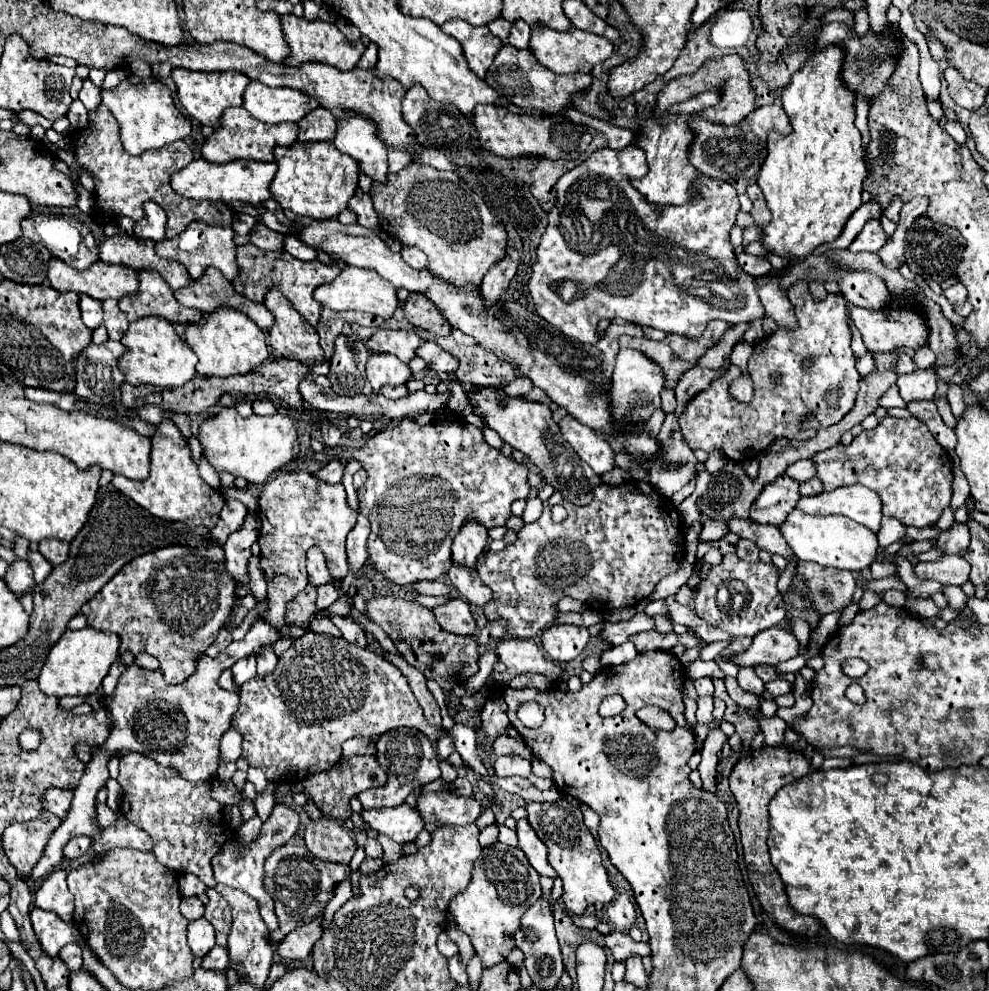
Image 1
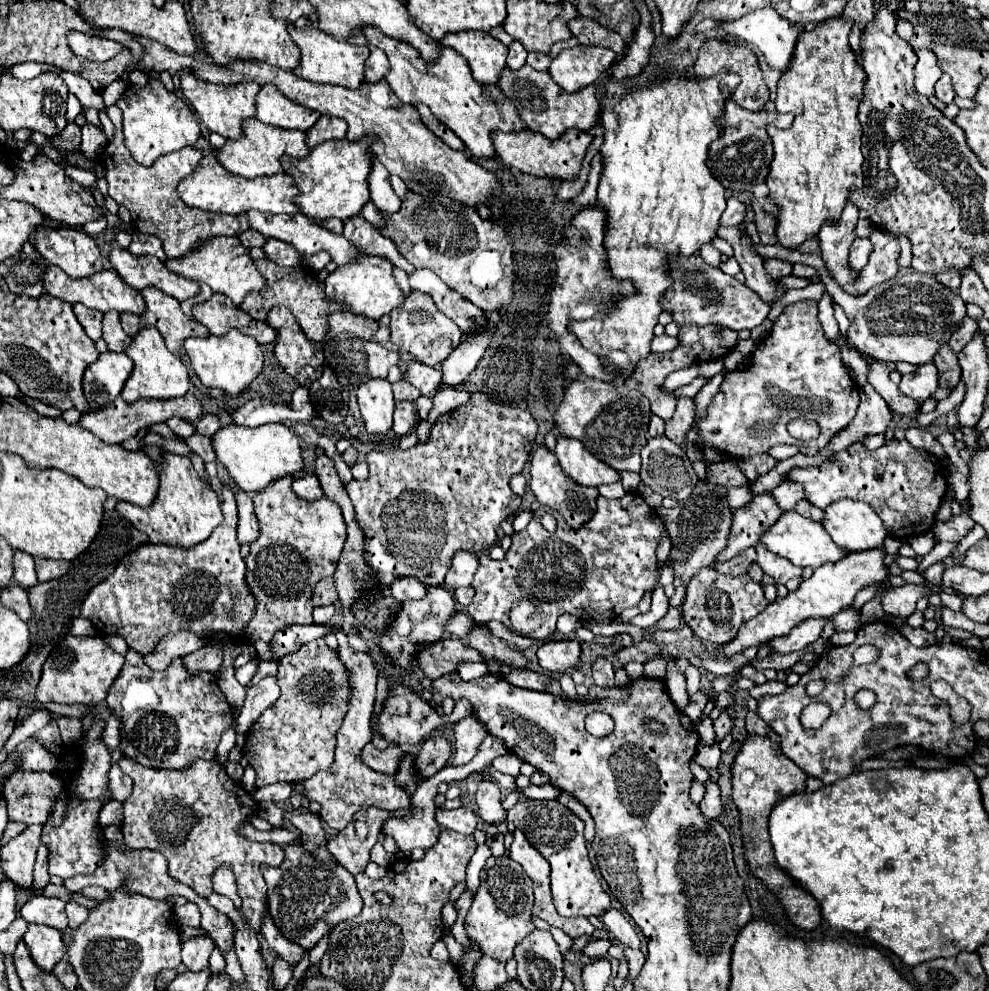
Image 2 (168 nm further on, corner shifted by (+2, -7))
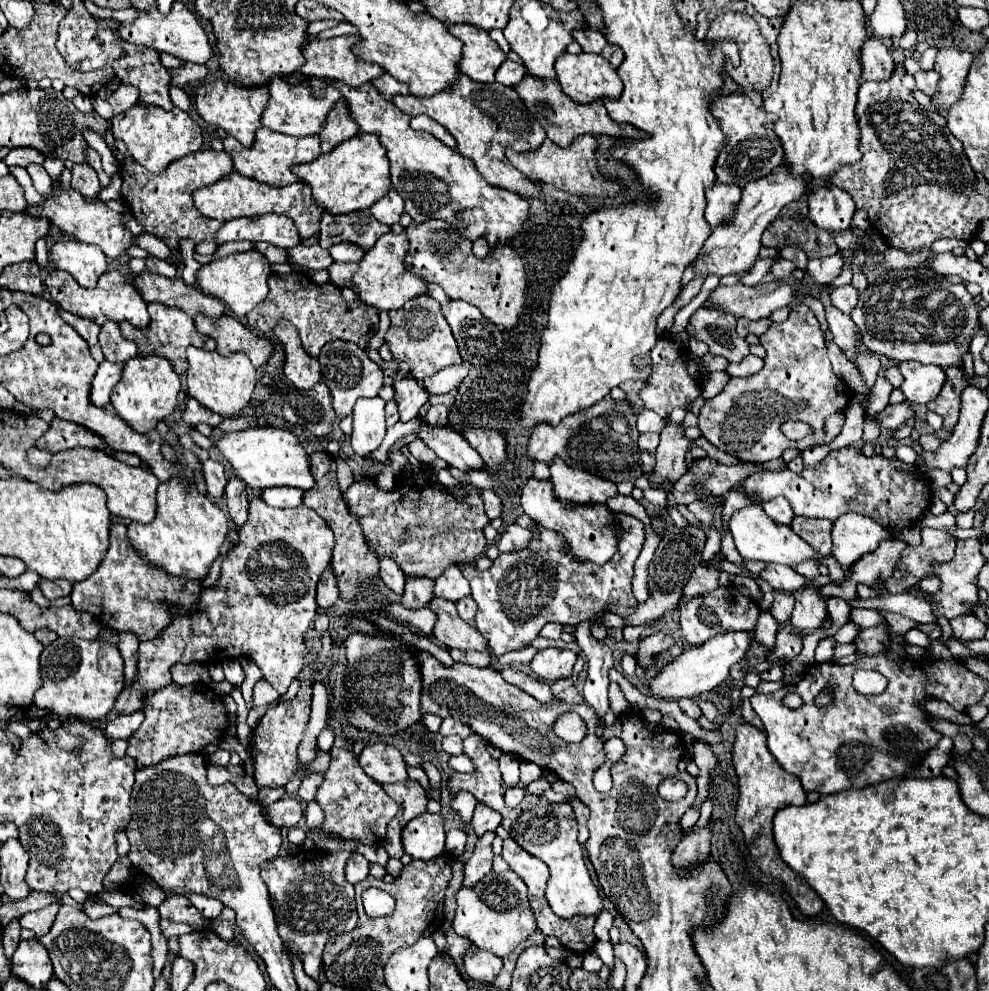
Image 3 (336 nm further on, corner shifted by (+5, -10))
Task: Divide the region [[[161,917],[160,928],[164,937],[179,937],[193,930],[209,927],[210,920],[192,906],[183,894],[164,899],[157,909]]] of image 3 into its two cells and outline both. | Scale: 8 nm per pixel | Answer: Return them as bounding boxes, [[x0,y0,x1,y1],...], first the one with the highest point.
[[157,894,210,930],[160,920,193,937]]

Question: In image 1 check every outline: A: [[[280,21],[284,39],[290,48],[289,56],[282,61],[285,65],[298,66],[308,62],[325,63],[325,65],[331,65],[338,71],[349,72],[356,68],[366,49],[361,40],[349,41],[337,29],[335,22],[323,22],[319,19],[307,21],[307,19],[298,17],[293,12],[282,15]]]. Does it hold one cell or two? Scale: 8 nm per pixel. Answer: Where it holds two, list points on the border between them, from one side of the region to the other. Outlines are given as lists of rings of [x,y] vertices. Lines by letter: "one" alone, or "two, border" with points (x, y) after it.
A: one

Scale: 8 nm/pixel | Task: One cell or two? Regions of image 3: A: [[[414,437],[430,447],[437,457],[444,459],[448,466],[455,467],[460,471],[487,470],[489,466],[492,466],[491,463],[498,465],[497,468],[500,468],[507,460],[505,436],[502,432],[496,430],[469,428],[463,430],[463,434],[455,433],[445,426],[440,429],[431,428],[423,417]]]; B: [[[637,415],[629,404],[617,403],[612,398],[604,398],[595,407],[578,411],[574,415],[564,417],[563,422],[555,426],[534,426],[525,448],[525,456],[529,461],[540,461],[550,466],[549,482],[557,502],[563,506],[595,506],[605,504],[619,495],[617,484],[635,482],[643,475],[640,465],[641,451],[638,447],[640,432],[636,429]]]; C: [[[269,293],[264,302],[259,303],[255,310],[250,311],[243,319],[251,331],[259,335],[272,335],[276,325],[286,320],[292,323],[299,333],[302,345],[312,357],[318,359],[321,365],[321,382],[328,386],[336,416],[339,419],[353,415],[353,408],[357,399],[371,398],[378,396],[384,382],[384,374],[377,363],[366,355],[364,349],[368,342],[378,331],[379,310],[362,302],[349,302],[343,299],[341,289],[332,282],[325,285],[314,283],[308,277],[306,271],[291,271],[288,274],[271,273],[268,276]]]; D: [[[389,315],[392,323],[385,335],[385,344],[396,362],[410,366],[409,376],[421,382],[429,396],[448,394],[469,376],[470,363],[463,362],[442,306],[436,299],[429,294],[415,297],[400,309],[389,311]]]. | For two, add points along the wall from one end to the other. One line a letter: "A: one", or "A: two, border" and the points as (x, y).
A: two, border (463, 434), (465, 440), (488, 466)
B: two, border (550, 466), (558, 457), (566, 465), (575, 469), (586, 470), (591, 474), (616, 484)
C: two, border (363, 349), (355, 343), (337, 339), (328, 342), (320, 350), (318, 357)
D: two, border (462, 362), (458, 365), (448, 365), (427, 376), (421, 382)

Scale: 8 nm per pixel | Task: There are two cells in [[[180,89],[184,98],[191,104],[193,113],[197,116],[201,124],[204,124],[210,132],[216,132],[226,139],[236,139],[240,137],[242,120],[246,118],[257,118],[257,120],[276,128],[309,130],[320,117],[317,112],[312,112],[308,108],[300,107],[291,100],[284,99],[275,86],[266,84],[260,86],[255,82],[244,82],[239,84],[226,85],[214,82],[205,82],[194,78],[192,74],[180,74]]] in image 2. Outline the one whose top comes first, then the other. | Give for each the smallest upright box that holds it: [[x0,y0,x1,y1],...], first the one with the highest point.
[[180,74,262,139],[254,84,319,132]]

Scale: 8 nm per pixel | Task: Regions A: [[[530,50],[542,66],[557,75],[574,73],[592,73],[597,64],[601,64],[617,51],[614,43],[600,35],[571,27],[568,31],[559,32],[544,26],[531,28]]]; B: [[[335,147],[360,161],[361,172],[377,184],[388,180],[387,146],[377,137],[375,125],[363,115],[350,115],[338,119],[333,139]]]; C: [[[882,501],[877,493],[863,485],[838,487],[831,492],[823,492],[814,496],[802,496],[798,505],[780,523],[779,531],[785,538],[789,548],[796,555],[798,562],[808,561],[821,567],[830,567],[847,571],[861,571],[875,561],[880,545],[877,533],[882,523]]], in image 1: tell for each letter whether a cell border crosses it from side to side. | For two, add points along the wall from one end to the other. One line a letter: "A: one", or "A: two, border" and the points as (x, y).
A: one
B: one
C: two, border (795, 508), (799, 508), (803, 512), (812, 515), (837, 513), (847, 516), (876, 534)

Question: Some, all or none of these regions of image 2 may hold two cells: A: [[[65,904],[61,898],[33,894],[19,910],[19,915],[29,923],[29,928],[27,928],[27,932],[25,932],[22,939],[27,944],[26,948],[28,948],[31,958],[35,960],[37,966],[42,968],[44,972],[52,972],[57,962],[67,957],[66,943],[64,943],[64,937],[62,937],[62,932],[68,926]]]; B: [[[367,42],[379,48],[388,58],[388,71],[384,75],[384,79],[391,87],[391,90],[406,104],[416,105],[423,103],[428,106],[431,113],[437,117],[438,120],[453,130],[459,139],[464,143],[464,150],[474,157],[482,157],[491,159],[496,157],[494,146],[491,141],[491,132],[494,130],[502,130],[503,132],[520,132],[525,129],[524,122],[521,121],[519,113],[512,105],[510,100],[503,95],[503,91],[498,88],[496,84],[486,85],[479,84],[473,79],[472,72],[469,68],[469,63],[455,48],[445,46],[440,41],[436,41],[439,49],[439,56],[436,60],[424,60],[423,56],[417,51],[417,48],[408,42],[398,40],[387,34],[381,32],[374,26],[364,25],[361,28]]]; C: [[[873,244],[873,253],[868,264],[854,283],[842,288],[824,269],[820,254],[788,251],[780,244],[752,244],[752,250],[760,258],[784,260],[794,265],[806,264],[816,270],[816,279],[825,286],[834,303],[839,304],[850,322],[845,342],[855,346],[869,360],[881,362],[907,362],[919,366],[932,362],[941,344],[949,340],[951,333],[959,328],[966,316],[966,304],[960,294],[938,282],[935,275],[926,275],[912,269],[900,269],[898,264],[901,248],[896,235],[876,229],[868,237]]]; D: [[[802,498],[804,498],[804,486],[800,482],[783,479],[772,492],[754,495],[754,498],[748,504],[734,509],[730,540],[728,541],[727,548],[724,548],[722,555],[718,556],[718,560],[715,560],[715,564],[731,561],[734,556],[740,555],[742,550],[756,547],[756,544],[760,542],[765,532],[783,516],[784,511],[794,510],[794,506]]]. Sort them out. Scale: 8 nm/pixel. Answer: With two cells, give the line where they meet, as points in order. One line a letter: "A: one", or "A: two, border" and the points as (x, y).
A: two, border (29, 923), (51, 925), (62, 931)
B: one
C: two, border (900, 269), (893, 278), (878, 283), (862, 294), (855, 296), (843, 288)
D: two, border (771, 492), (771, 497), (783, 511)

